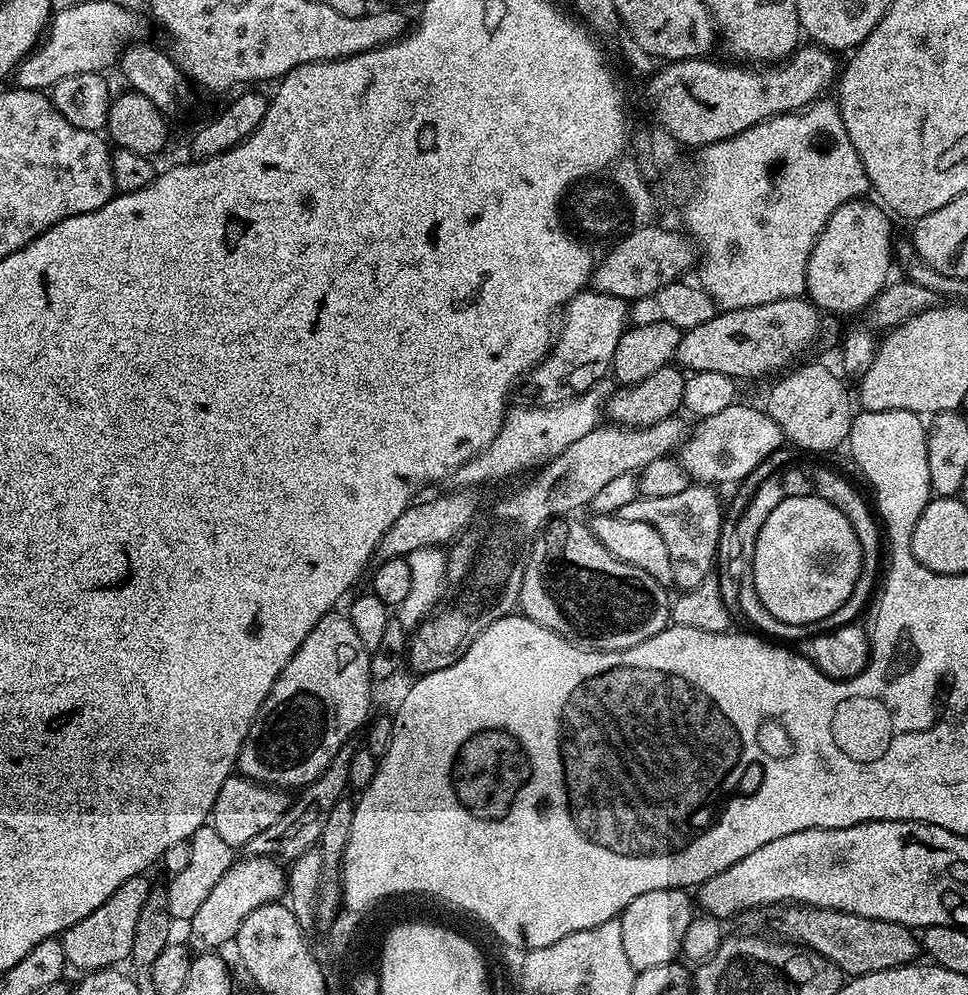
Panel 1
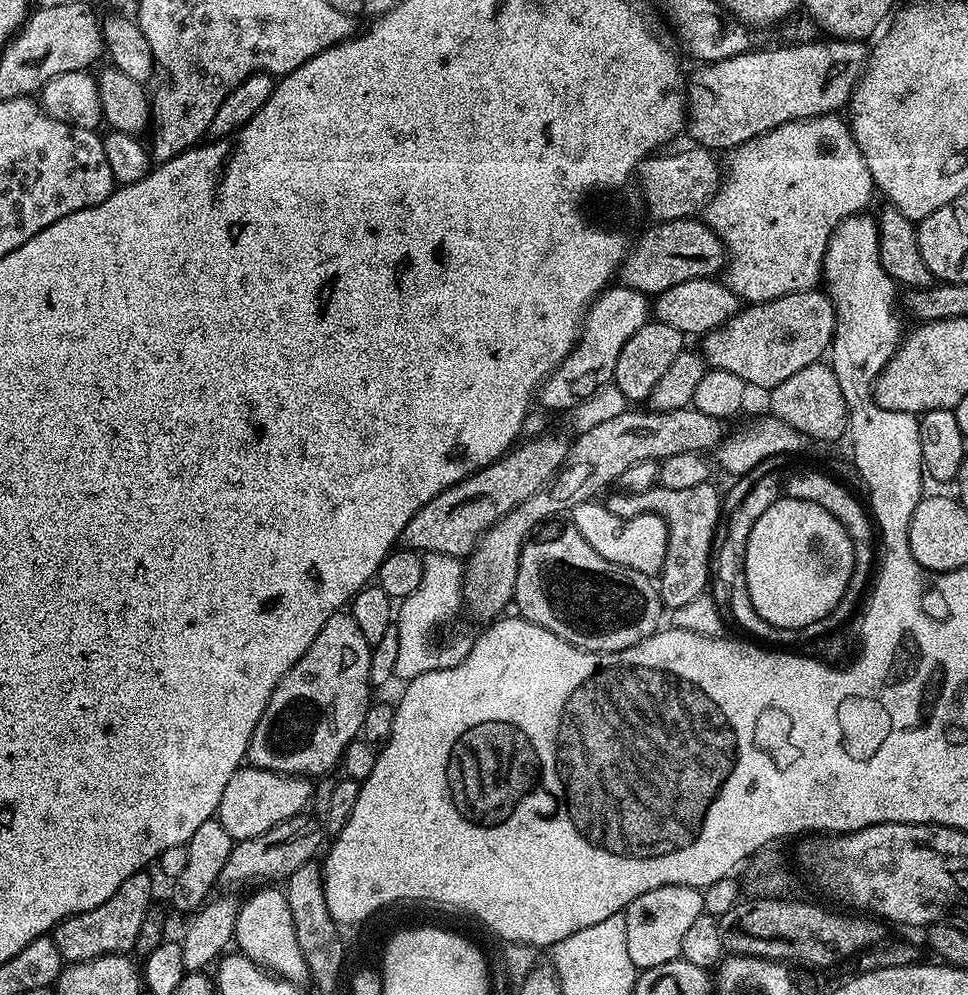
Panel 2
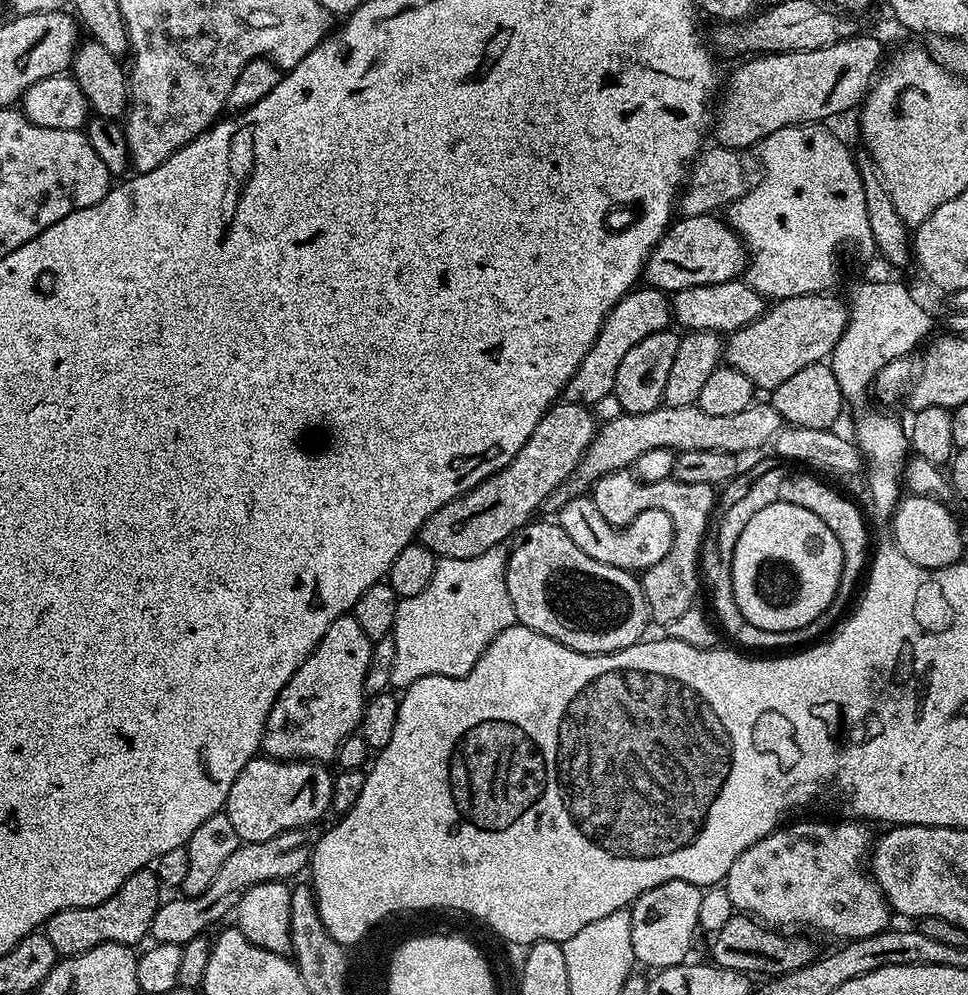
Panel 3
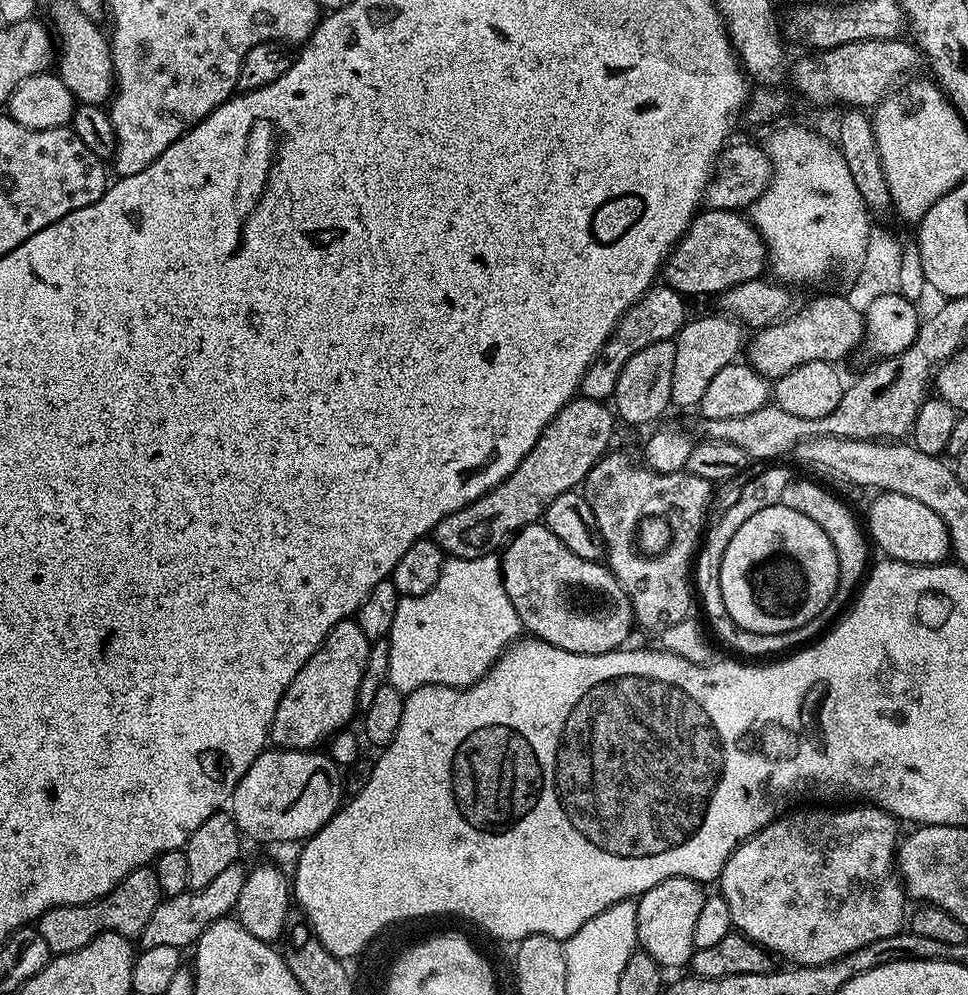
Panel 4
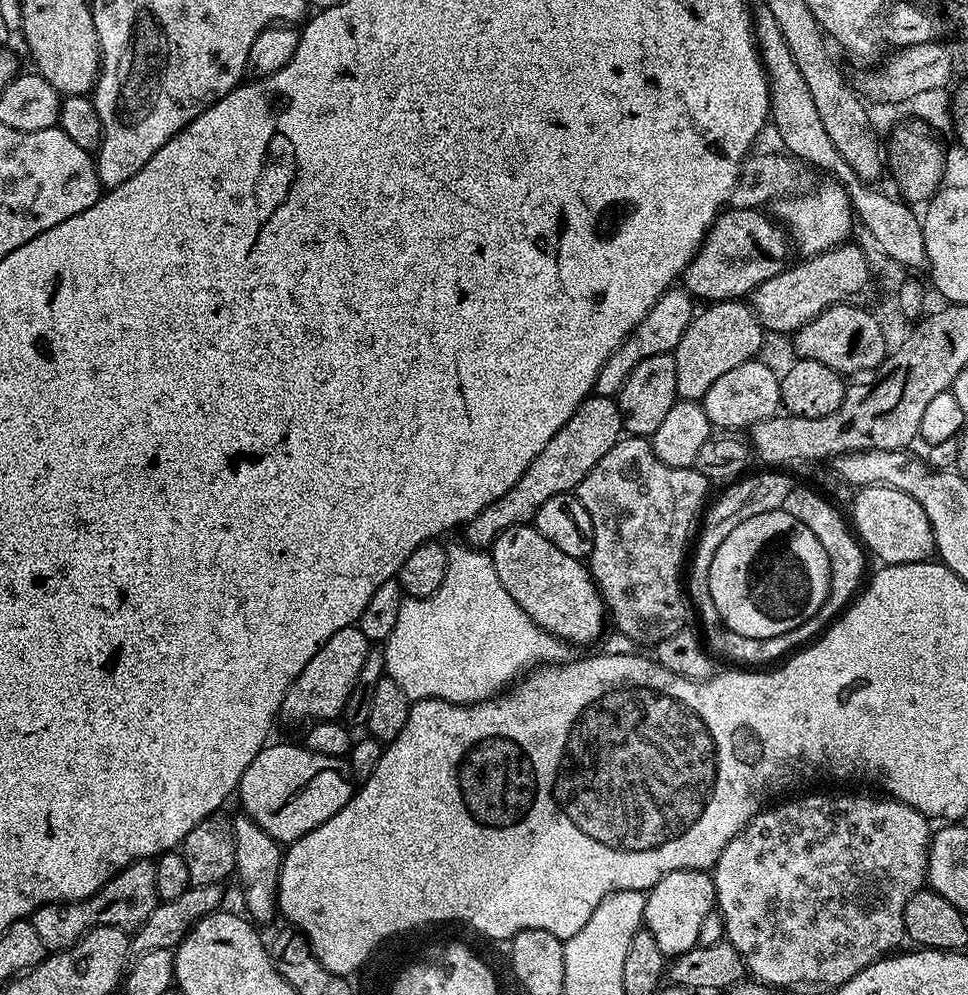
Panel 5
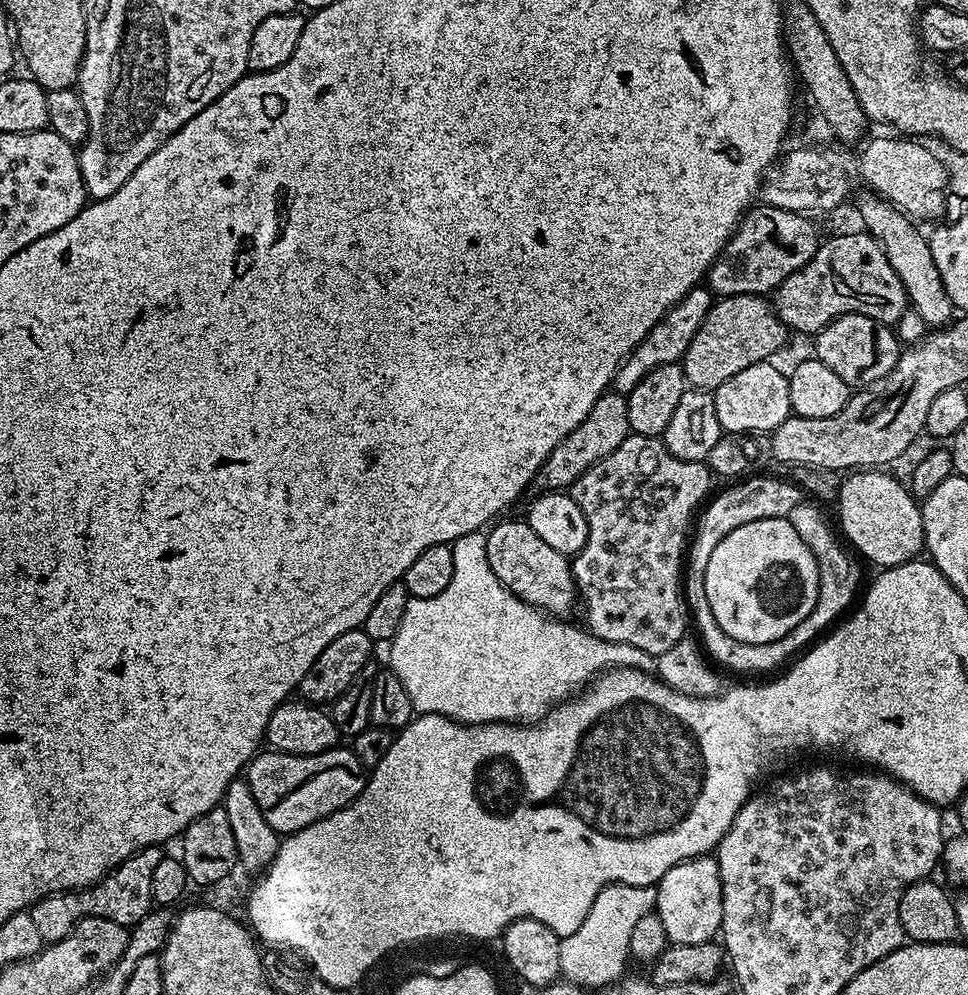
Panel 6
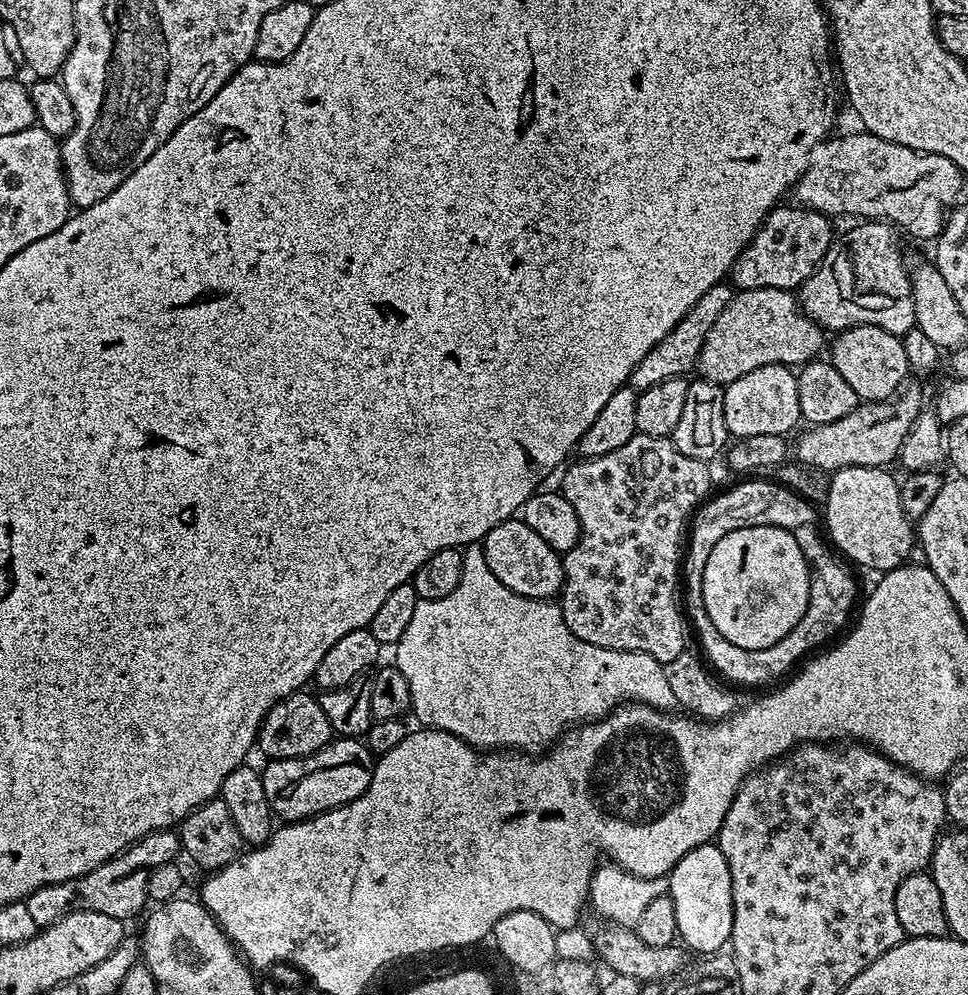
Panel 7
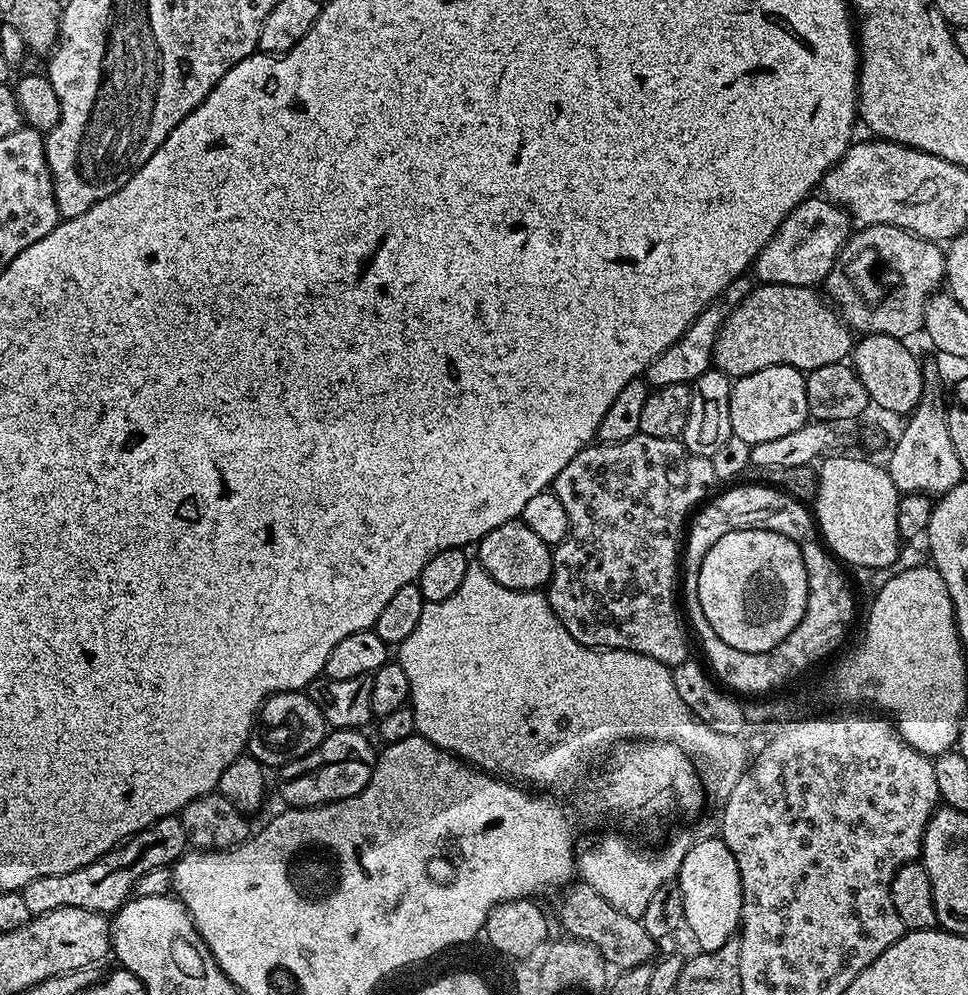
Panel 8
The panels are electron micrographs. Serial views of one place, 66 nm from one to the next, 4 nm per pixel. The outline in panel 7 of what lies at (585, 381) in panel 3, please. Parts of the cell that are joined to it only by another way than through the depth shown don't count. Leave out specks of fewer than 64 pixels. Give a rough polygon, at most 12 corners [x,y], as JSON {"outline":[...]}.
{"outline":[[724,282],[702,294],[628,384],[642,393],[695,369],[714,318],[732,301]]}

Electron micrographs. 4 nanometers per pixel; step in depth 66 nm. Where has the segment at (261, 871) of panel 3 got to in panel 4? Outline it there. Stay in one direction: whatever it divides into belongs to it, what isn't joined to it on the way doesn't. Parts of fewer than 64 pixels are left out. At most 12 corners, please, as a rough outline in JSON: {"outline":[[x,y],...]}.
{"outline":[[246,875],[214,882],[161,899],[139,947],[191,949],[235,909]]}

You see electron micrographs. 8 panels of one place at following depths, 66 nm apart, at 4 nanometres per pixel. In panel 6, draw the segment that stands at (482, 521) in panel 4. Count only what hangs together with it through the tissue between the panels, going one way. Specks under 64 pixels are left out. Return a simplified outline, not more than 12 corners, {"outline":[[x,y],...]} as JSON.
{"outline":[[603,392],[540,467],[548,490],[571,489],[630,434],[627,395]]}

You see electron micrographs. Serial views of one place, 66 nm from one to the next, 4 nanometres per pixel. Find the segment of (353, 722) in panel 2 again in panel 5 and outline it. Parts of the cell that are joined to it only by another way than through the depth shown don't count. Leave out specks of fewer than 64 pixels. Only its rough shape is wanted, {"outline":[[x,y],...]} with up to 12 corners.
{"outline":[[338,630],[286,690],[280,716],[336,720],[370,641]]}

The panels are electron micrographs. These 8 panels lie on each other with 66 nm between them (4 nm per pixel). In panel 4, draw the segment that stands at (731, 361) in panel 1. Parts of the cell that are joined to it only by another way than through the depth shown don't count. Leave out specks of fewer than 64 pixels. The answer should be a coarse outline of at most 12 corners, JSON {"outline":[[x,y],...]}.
{"outline":[[818,296],[759,329],[747,363],[770,382],[806,362],[840,362],[864,313]]}

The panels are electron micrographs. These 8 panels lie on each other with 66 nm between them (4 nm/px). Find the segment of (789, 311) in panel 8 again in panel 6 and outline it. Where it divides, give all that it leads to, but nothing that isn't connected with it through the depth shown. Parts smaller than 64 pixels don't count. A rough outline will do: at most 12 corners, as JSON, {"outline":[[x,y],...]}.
{"outline":[[764,296],[717,299],[684,355],[714,390],[771,361],[789,329]]}

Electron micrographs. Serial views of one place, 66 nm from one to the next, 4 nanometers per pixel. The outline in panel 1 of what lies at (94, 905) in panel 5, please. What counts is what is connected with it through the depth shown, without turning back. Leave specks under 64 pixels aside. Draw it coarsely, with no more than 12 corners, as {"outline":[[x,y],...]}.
{"outline":[[147,875],[63,932],[73,969],[87,974],[129,959]]}

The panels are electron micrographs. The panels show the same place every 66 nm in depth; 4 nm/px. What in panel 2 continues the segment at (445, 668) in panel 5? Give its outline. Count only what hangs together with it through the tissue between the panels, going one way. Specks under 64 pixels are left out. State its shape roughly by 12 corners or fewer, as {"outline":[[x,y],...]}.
{"outline":[[424,556],[418,590],[399,601],[397,681],[453,668],[469,637],[439,640],[461,611],[464,564]]}

